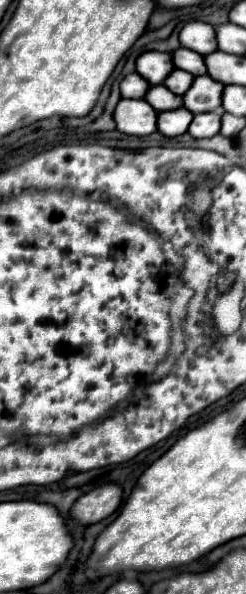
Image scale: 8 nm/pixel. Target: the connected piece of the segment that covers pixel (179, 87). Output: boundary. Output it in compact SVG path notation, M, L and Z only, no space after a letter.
M173 70L173 72L167 76L167 80L163 80L163 84L165 84L173 94L183 96L183 94L187 92L187 88L191 86L191 80L193 80L193 78L195 78L195 76L191 76L189 72Z

